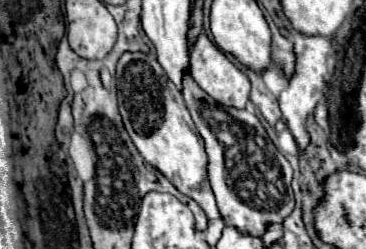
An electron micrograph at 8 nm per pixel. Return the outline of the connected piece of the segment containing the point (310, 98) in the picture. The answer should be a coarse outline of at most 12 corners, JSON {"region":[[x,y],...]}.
{"region":[[289,27],[297,71],[279,107],[299,151],[321,99],[331,41]]}

